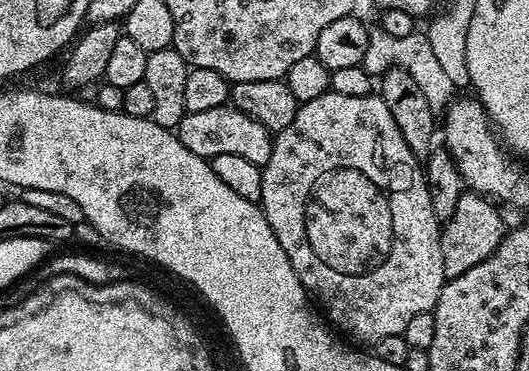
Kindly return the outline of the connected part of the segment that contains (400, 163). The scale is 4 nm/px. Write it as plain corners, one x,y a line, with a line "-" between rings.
328,92
317,96
317,100
302,103
297,116
293,116
293,124
289,124
289,128
280,130
274,135
271,155
261,169
263,172
261,209
265,220
269,220
269,228
273,228
277,236
277,244
285,248
285,256
289,256
289,264
293,264
293,272
297,272
308,295
318,303
326,321
340,335
373,344
385,336
403,335
405,327
409,325
409,320
413,320
413,316
432,313
444,283
448,280
445,276
445,264
441,260
439,239
441,220
433,212
433,204
429,204
429,188
427,181
423,179
420,159
415,157
408,144
402,139
401,131
397,128
392,113
379,96
374,93
365,96
341,96

